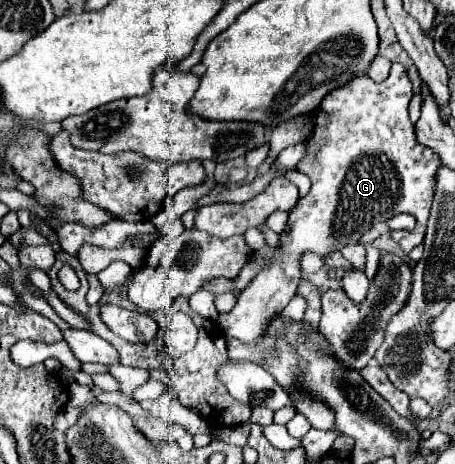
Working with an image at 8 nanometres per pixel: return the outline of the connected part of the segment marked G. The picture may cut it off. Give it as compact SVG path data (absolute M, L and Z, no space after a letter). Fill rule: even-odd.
M399 62L391 66L391 74L385 82L375 84L371 78L361 76L351 84L333 90L315 110L317 124L313 126L311 138L307 142L307 156L299 162L299 170L305 172L311 180L311 190L305 198L297 202L297 206L289 212L287 230L281 234L281 250L269 262L269 268L259 272L253 282L241 292L235 308L229 314L219 314L217 324L225 332L225 336L233 336L245 344L261 342L271 320L289 304L295 296L299 284L299 262L305 250L317 252L319 256L329 256L333 250L343 248L345 244L359 240L367 230L367 212L369 212L369 228L375 222L385 222L395 214L407 212L417 218L419 230L427 228L431 198L435 194L435 174L439 172L439 156L427 148L417 144L413 122L409 120L409 102L413 98L411 80L407 68Z

